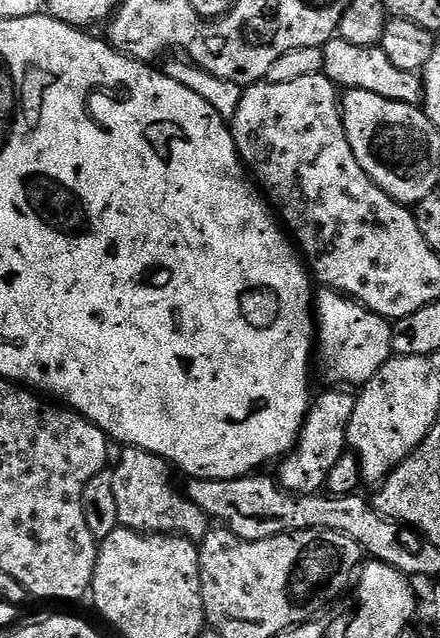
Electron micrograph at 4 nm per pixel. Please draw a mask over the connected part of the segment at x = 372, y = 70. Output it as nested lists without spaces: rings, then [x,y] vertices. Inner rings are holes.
[[[333,39],[322,46],[324,51],[324,76],[329,77],[341,90],[361,89],[362,91],[374,91],[374,95],[382,95],[382,99],[394,99],[398,103],[407,105],[420,105],[424,99],[424,79],[420,73],[401,71],[394,67],[390,59],[386,59],[386,51],[382,51],[379,45],[370,47],[357,47],[355,43],[346,43],[339,39]]]

